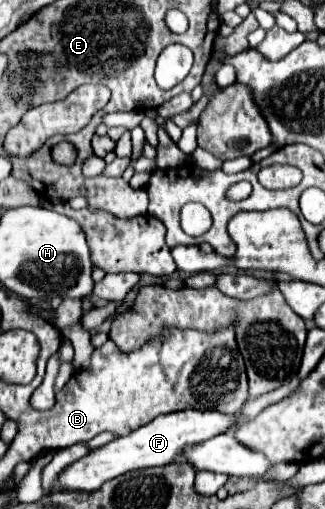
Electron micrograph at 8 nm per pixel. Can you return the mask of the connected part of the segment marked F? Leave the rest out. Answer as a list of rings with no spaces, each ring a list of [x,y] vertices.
[[[183,409],[155,417],[151,423],[129,433],[127,437],[117,437],[101,449],[89,451],[85,457],[69,465],[53,485],[53,491],[97,491],[105,481],[119,477],[127,471],[145,469],[145,467],[163,467],[177,461],[177,455],[191,443],[203,443],[221,433],[233,431],[241,423],[239,415],[227,415],[221,411],[201,411],[201,409]]]

